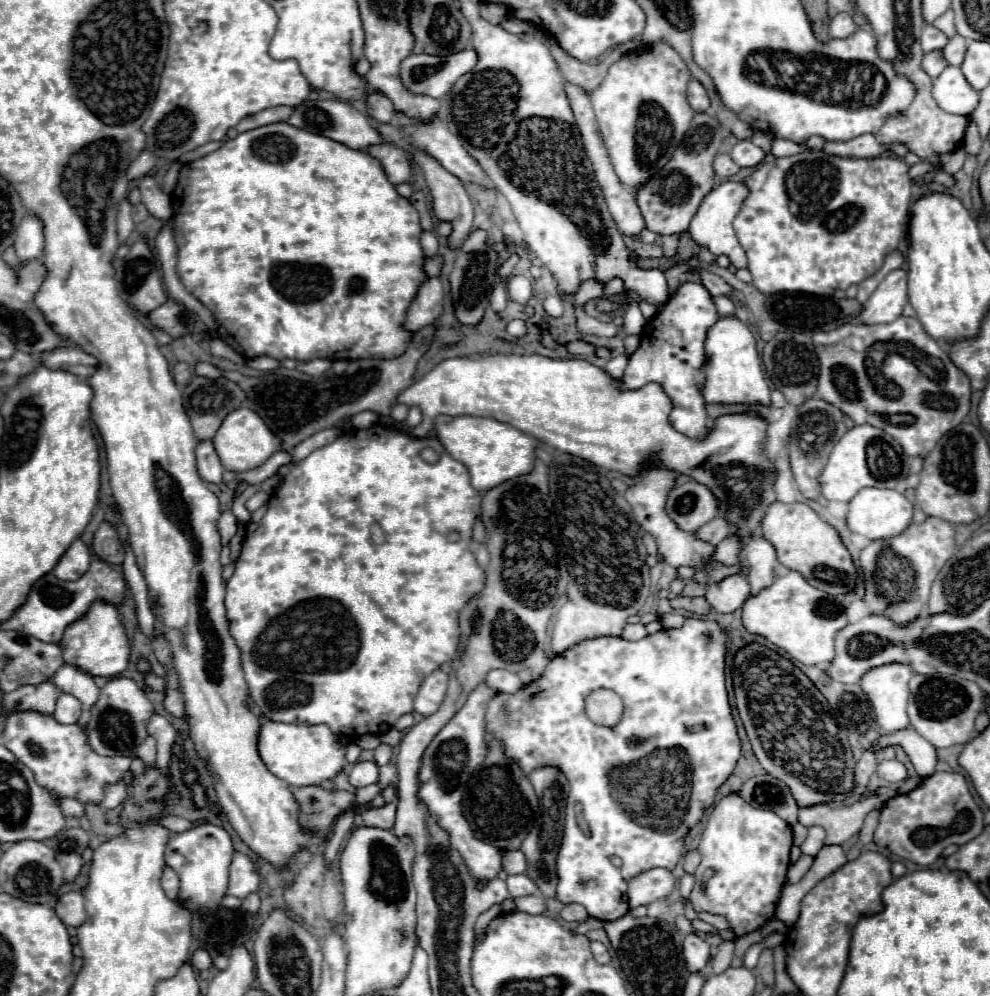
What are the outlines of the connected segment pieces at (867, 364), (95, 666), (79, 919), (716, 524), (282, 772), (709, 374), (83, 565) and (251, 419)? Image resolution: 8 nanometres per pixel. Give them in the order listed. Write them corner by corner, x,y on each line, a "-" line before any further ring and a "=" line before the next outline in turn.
900,316
890,324
876,326
846,324
834,332
814,334
814,346
820,358
820,398
840,408
854,420
854,424
882,428
900,442
908,456
926,456
948,430
966,418
970,410
970,380
952,364
948,352
926,334
918,318
=
96,600
82,620
66,628
60,648
66,664
74,664
76,668
90,672
90,676
102,676
102,678
112,678
124,672
130,658
128,636
126,636
126,628
120,618
120,612
116,606
106,604
102,600
=
66,892
66,894
62,894
60,902
56,906
56,914
66,926
76,926
78,928
86,920
82,892
=
716,516
716,518
710,520
706,526
702,526
702,528
696,532
696,536
698,536
698,540
706,540
708,544
718,546
718,544
728,536
728,532
730,532
728,522
726,522
722,516
=
264,722
258,732
258,754
266,768
290,786
310,786
334,778
344,768
344,746
326,724
=
720,316
706,334
706,384
702,394
706,402
722,404
770,404
770,390
762,370
762,358
756,350
756,340
748,326
734,316
=
74,540
74,544
56,564
54,576
60,580
78,580
88,570
88,566
90,566
90,548
82,540
=
236,408
234,412
228,412
226,420
222,422
216,436
212,438
212,444
220,456
222,466
226,470
234,470
234,472
244,472
244,470
256,468
262,462
266,462
274,452
280,450
280,440
268,430
264,420
248,408

